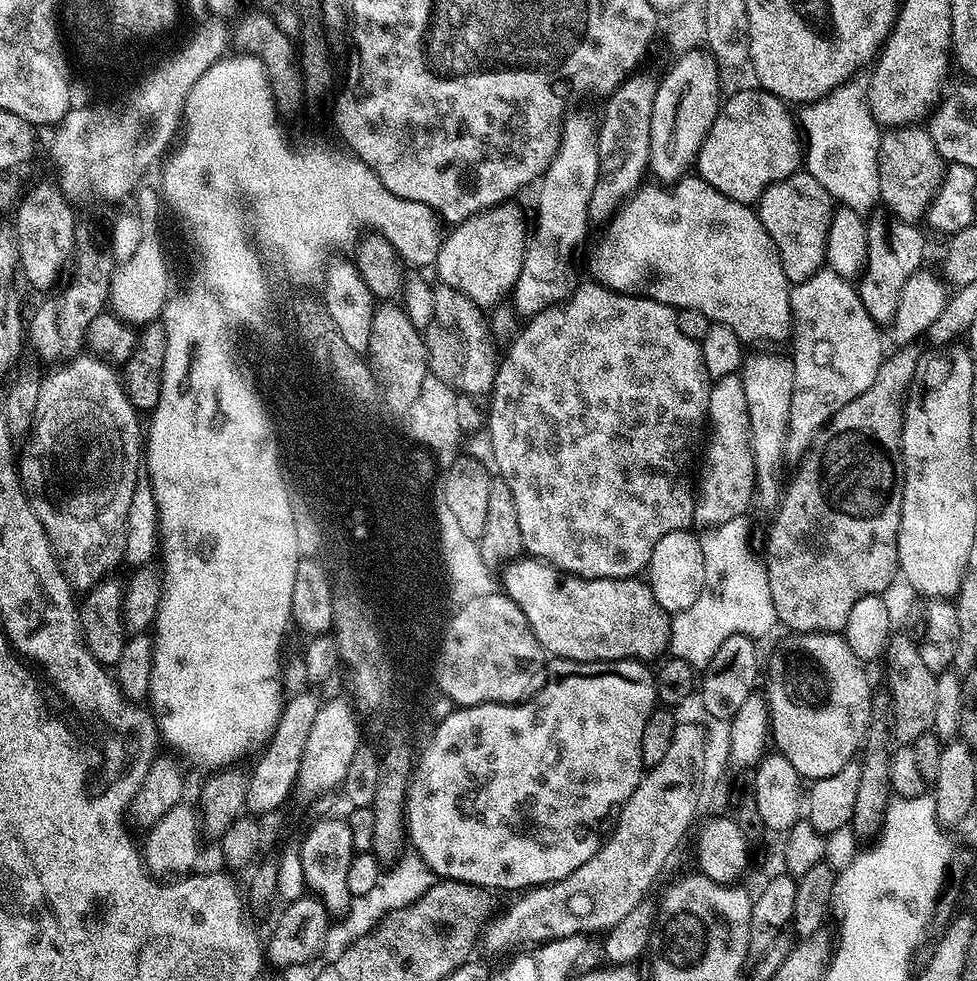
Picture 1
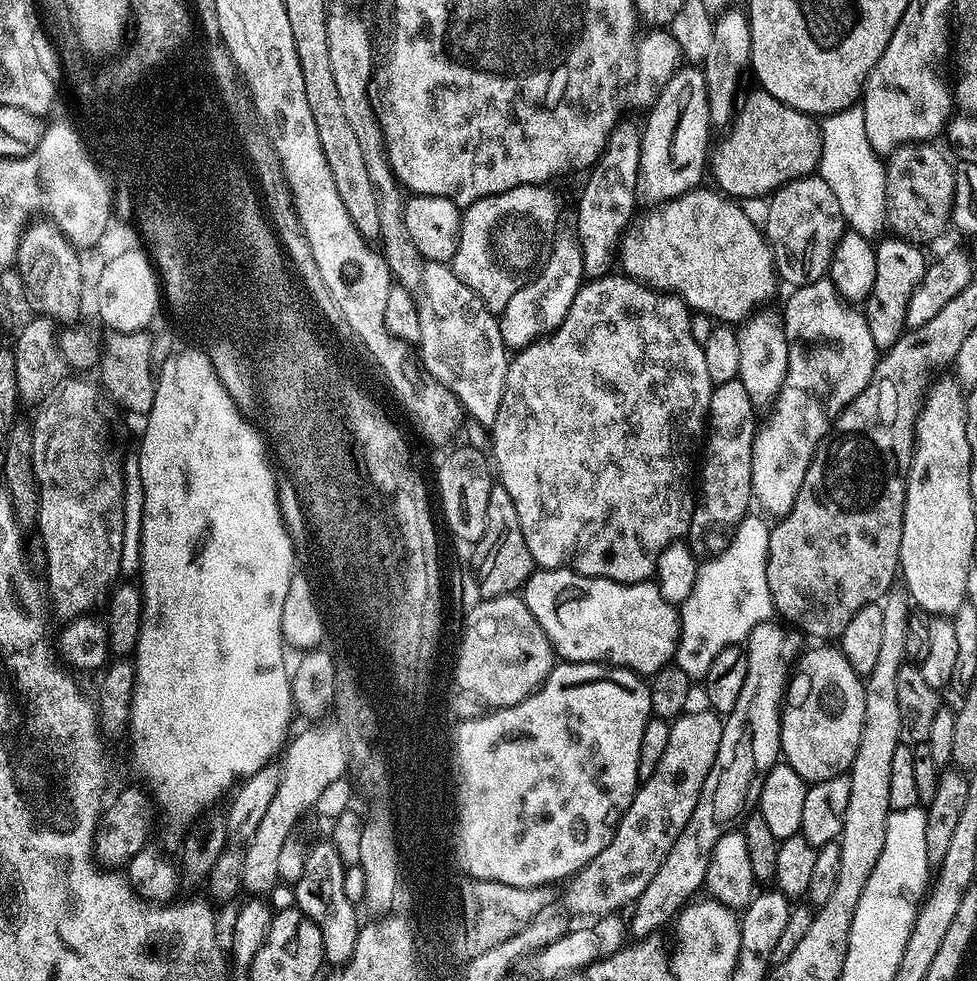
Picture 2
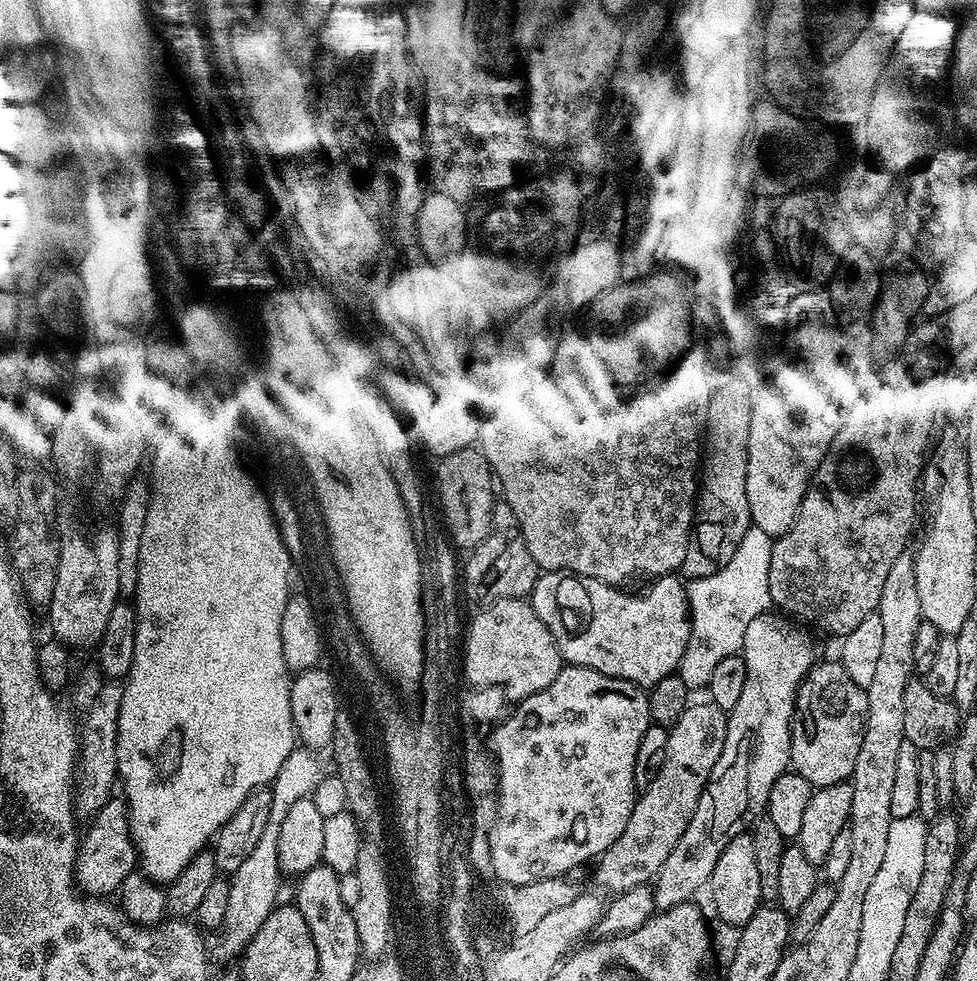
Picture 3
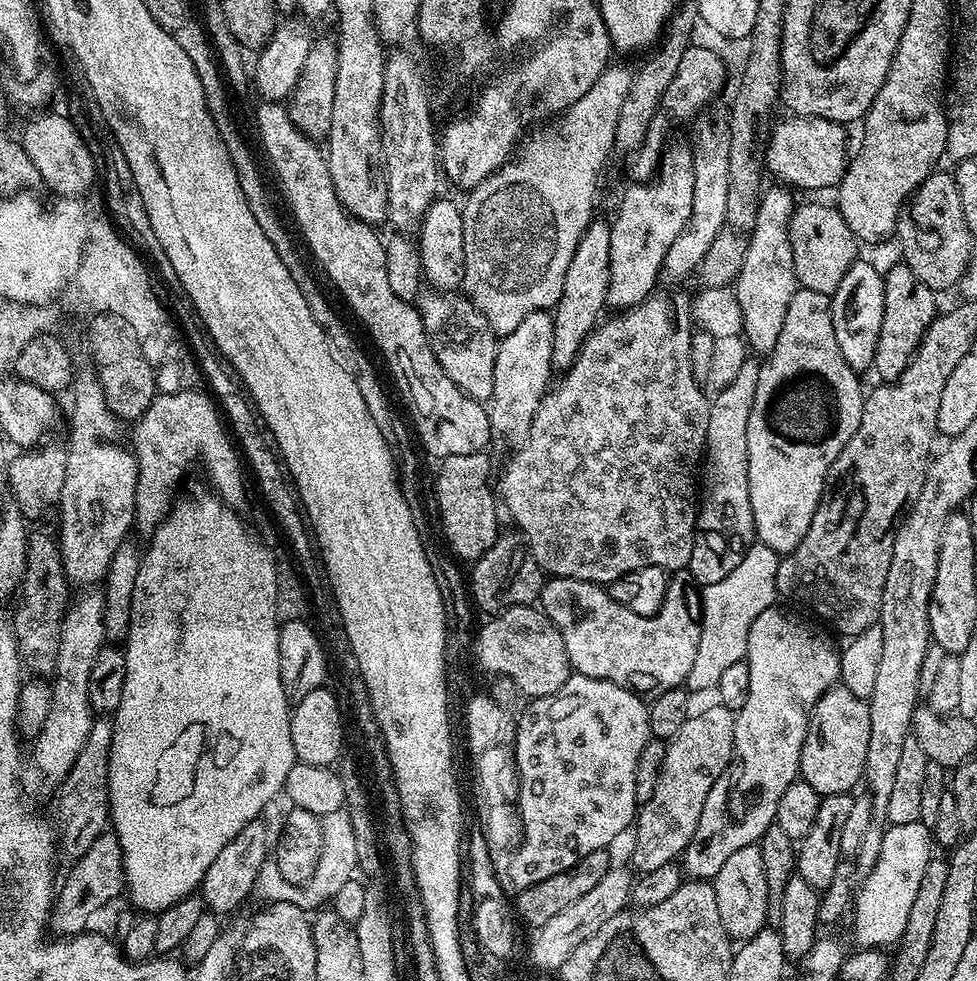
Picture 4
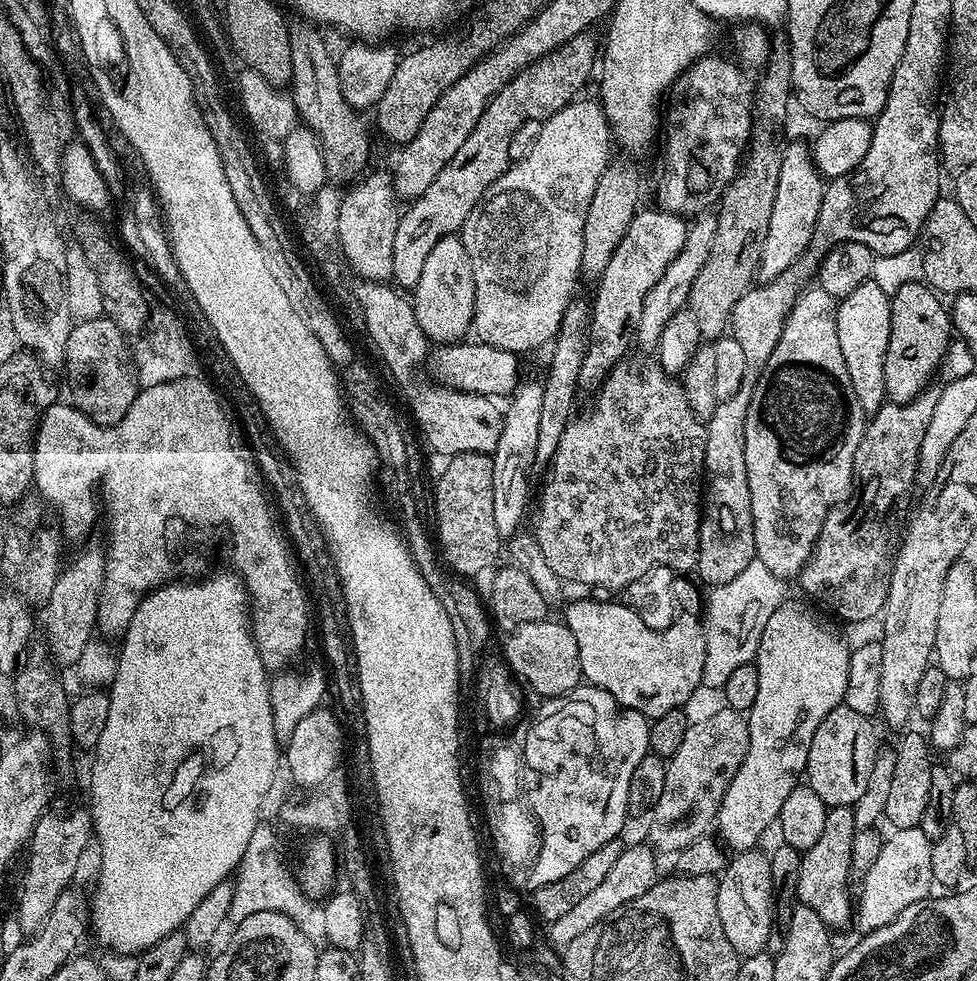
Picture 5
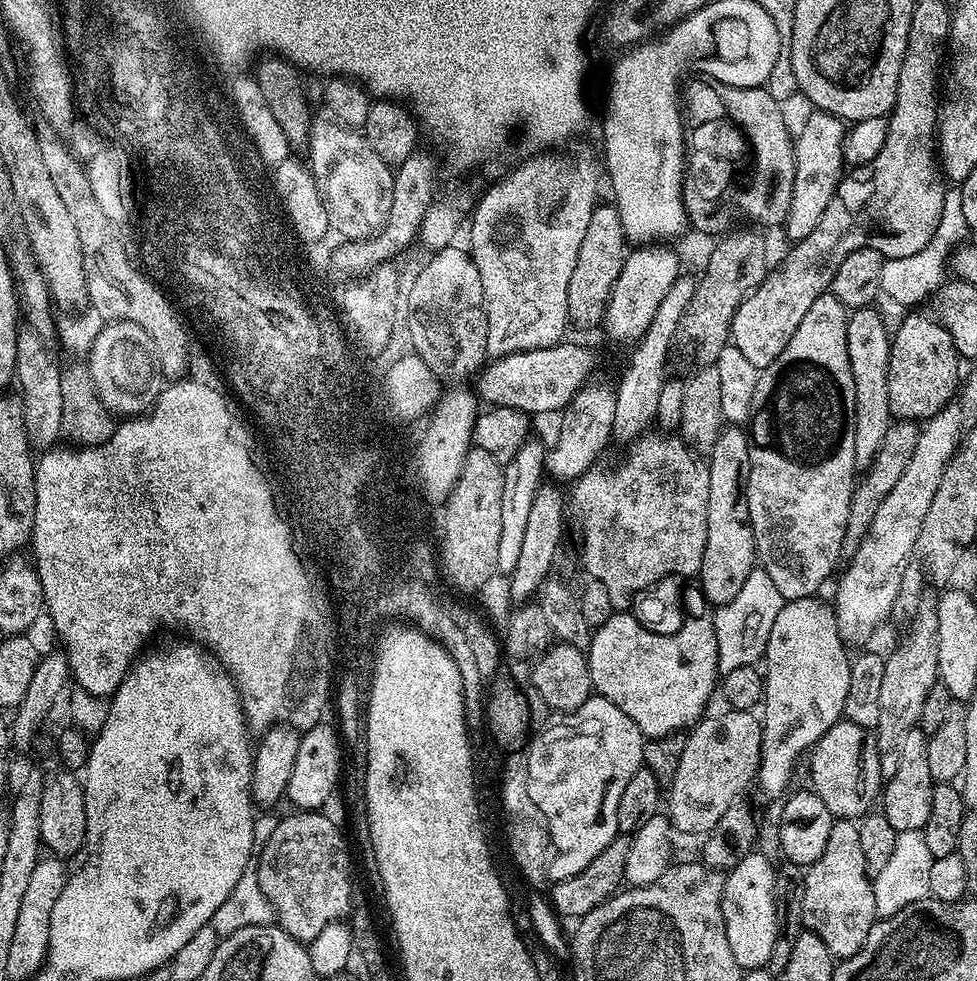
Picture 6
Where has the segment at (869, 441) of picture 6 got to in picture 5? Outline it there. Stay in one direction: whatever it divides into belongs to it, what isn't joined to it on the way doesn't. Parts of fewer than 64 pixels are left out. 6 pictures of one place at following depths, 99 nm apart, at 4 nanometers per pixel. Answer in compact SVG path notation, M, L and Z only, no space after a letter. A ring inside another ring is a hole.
M869 278L855 290L850 290L837 303L836 317L838 318L838 346L842 346L842 358L846 361L846 374L850 374L850 386L854 386L854 395L862 406L865 414L877 412L888 400L886 394L886 346L890 342L890 318L892 317L892 301L881 287Z

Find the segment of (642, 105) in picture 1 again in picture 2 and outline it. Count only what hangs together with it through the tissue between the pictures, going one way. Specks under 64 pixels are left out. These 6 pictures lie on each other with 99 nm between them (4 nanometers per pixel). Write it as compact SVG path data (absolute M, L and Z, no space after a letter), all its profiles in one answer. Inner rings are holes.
M627 118L621 119L620 122L610 128L610 133L608 136L608 141L604 144L604 153L600 156L600 161L598 159L591 165L590 171L587 173L588 181L584 184L584 189L580 192L580 202L576 206L576 228L574 227L574 235L580 240L580 249L582 250L582 262L584 263L584 274L585 277L595 278L597 276L606 276L613 271L612 262L614 266L614 261L618 256L618 245L621 240L622 235L626 231L629 224L633 221L634 217L637 215L638 209L636 210L636 196L638 200L638 189L640 186L640 159L642 158L642 128L639 123L635 124L632 120L627 120Z

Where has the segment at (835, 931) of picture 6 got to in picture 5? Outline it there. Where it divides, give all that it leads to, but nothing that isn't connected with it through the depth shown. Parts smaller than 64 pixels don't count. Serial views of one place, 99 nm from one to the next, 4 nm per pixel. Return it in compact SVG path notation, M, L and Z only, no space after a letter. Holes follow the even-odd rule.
M829 808L826 814L826 827L822 829L822 834L818 837L818 842L810 846L800 857L802 870L798 870L798 886L796 887L796 900L801 904L810 906L822 922L826 922L829 929L844 928L847 924L851 925L854 920L854 896L848 893L848 884L850 885L850 846L852 845L852 836L856 832L856 823L851 808Z

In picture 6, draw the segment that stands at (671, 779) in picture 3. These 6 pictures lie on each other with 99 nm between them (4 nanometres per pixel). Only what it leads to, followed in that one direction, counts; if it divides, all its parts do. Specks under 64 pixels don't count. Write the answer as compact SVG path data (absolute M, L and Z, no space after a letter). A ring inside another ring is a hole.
M724 710L721 716L705 715L687 738L678 774L666 788L666 815L677 833L707 834L722 814L744 796L744 788L753 787L762 754L760 720L755 711Z

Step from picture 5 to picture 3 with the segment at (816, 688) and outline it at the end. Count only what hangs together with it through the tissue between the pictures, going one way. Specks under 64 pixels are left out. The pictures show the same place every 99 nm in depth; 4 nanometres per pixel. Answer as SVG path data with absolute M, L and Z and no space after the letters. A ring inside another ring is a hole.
M776 610L758 614L758 618L754 618L754 622L746 626L746 638L742 649L746 662L746 687L738 697L738 706L734 706L728 713L726 742L722 746L718 762L714 762L714 770L702 790L702 798L698 798L698 806L686 830L682 830L678 846L670 850L670 858L662 862L659 872L654 877L652 894L657 909L673 908L675 904L691 901L695 897L692 895L703 884L705 887L711 881L714 866L718 863L722 850L726 850L726 846L730 846L734 838L745 835L752 825L765 815L770 798L770 786L774 786L774 782L781 774L789 771L792 758L792 717L796 714L796 695L800 683L808 677L809 670L818 660L816 648L803 630L805 631L799 623L793 622L787 615Z

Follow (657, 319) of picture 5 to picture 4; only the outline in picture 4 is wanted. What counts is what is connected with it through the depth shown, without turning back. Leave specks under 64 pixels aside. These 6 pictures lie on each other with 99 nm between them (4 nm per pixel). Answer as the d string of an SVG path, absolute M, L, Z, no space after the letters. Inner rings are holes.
M708 128L702 129L700 137L697 138L696 144L694 143L692 165L694 166L694 206L690 210L690 218L686 222L682 234L678 234L678 238L674 238L674 246L670 246L670 250L666 250L666 258L662 262L660 271L660 280L663 283L676 284L679 280L686 279L691 272L693 275L699 269L706 250L710 250L710 246L714 246L714 238L718 238L718 234L724 229L728 171L730 170L730 134L727 130L711 132Z

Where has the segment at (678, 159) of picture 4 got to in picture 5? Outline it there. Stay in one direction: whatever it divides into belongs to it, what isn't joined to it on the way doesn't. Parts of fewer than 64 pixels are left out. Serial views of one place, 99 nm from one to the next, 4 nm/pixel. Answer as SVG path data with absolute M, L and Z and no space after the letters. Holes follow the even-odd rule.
M663 210L644 211L637 211L630 228L626 230L626 238L618 242L618 250L614 250L609 265L594 286L596 297L590 300L592 323L588 325L588 349L578 374L580 388L589 394L595 393L604 377L629 355L628 343L633 343L646 294L654 290L658 278L666 274L666 266L674 262L678 250L682 250L686 242L689 225L685 217Z

